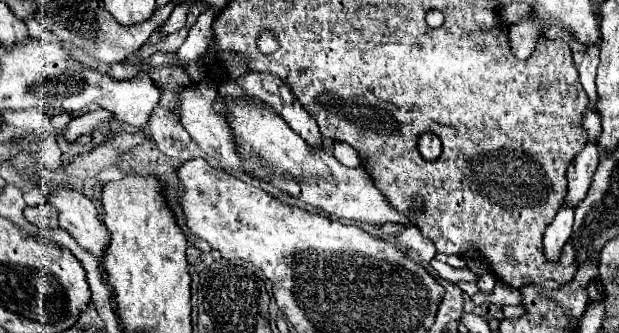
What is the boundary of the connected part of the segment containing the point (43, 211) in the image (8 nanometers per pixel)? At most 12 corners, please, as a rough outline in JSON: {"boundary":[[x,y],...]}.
{"boundary":[[50,204],[26,206],[24,218],[38,230],[58,228]]}

